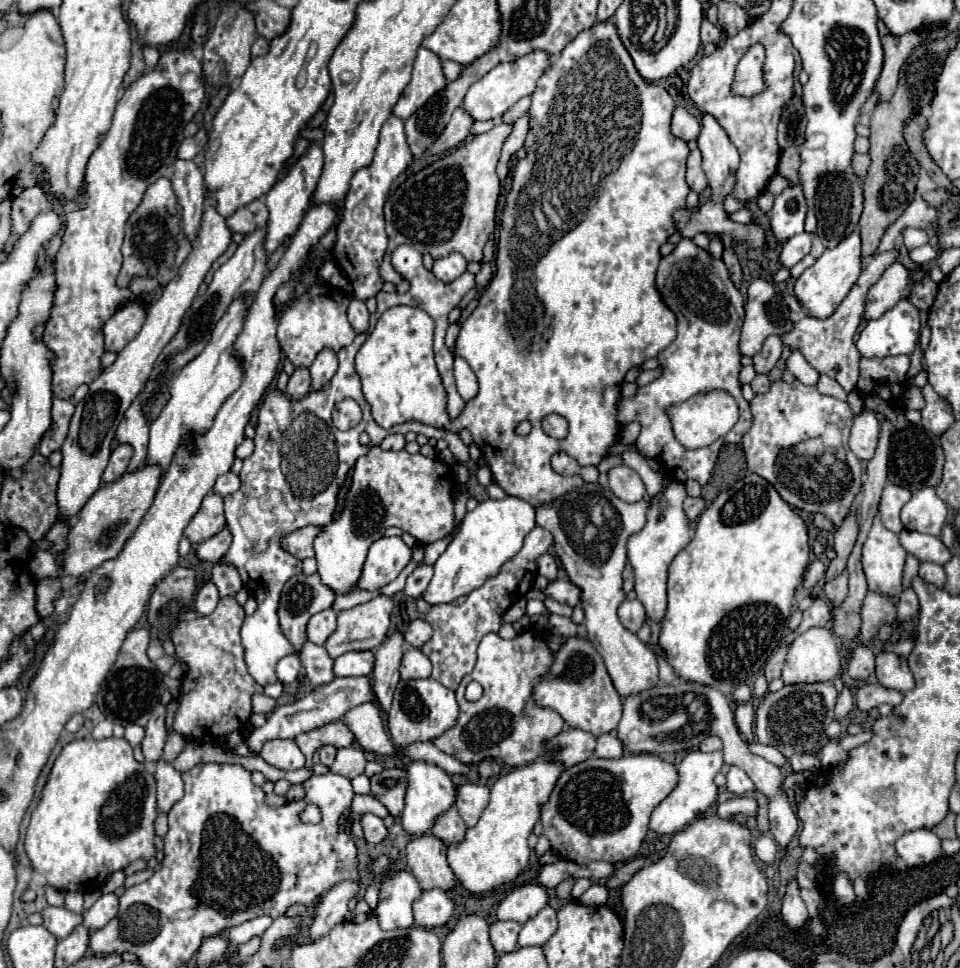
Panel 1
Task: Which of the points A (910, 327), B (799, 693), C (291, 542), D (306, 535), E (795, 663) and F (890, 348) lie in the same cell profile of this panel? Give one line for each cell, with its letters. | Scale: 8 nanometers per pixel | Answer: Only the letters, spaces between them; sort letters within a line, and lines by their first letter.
A F
B
C D
E

